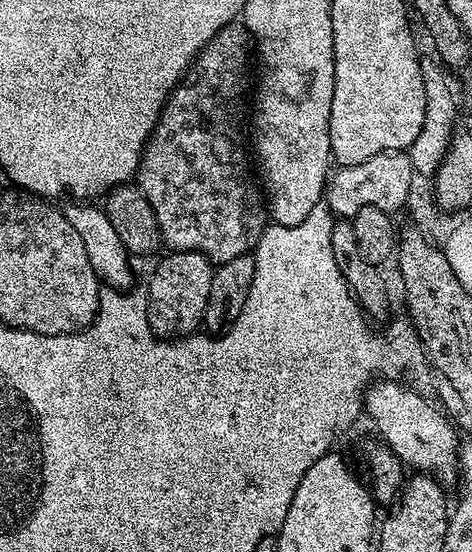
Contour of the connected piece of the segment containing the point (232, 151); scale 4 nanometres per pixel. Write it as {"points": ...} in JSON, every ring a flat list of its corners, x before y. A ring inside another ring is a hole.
{"points":[[239,21,227,22,201,48,180,85,164,101,160,119,144,143,144,154,140,157,138,189,153,208,163,245,168,245,169,251,196,250,214,264,229,262,249,253,264,234,266,225,266,202,258,186,256,191,252,183,244,142,240,139,240,129,246,126,244,97,250,94,248,54,250,58,247,28]]}

